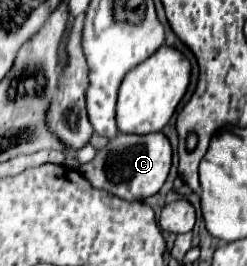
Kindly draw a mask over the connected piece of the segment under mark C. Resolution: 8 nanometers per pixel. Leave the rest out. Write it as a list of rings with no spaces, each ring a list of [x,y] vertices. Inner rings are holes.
[[[120,133],[114,139],[110,139],[106,153],[98,151],[98,155],[82,167],[82,173],[92,181],[94,187],[102,187],[126,201],[142,201],[160,191],[168,177],[170,165],[172,165],[172,145],[164,133],[150,135]]]

